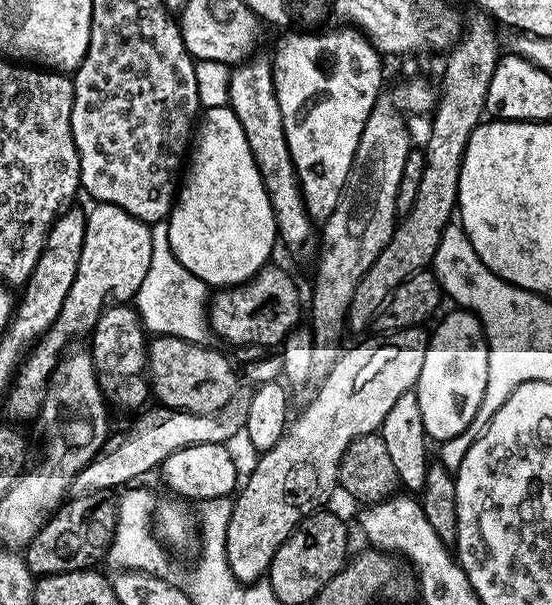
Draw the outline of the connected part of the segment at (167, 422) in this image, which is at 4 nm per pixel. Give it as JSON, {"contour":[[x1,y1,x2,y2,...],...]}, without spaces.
{"contour":[[237,399,232,403,223,406,216,413,192,413,186,409,170,409,167,405,154,404,154,409,145,407,136,414,137,417,130,423,129,429,122,433,110,432,105,438,105,448,99,450,75,475,71,483,69,493,74,497,91,495,95,491,113,489,128,486,136,477,144,473,156,470,175,451,183,447,195,447,199,443,211,443,212,445,224,445,232,442,232,437,242,432,245,428,245,407,244,400]]}

